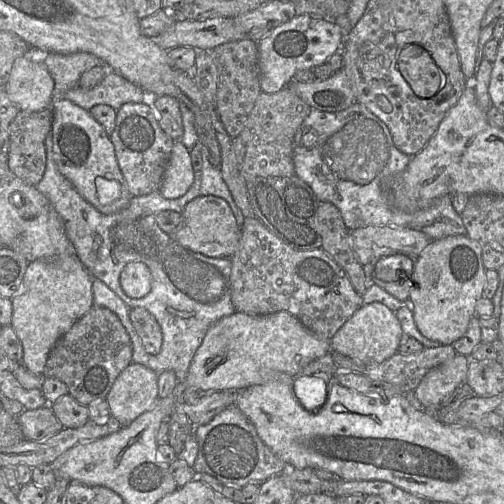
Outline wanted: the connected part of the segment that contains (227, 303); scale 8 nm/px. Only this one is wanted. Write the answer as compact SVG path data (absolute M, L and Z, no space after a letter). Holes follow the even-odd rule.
M52 131L46 136L45 147L45 171L41 181L36 184L35 187L49 200L62 219L66 234L73 245L75 254L93 277L93 305L107 308L117 315L132 343L132 363L141 364L157 374L166 370L171 370L175 373L178 382L183 381L187 376L193 357L201 345L208 329L221 318L236 312L231 301L230 258L211 258L182 247L173 239L171 234L163 232L158 227L155 220L155 216L163 211L170 210L181 213L187 203L200 195L201 178L195 177L195 168L191 155L190 158L194 171L194 180L183 196L176 199L166 199L159 191L154 191L143 196L132 197L129 205L116 213L103 214L93 205L88 203L78 193L71 182L59 172L54 161ZM132 262L144 263L151 273L151 290L142 298L131 298L127 296L120 284L120 274L122 270L128 263ZM131 308L146 309L158 322L162 332L162 346L157 355L150 355L145 351L129 318L129 311Z

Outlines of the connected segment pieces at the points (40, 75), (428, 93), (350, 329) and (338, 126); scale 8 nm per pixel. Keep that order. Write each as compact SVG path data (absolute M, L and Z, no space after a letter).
M24 55L14 61L5 91L20 111L41 111L52 106L54 80L37 56Z
M410 44L399 52L397 69L419 98L431 98L440 90L440 70L419 45Z
M379 302L363 304L330 340L332 352L359 361L364 366L375 366L386 361L398 352L402 341L403 331L395 313Z
M356 102L338 112L312 108L293 142L295 174L311 187L319 202L331 202L339 209L349 231L367 226L391 226L423 232L431 240L466 235L460 214L452 206L451 195L441 196L428 207L413 213L401 211L393 206L388 188L391 182L404 172L410 159L411 156L396 148L388 127L364 105Z

